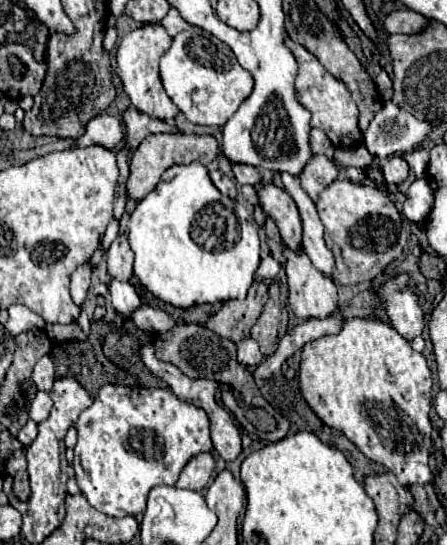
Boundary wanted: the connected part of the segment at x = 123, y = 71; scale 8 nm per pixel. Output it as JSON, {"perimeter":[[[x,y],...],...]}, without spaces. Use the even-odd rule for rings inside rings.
{"perimeter":[[[146,24],[138,30],[128,32],[120,44],[118,44],[118,52],[116,52],[116,72],[124,84],[126,94],[130,96],[132,104],[138,110],[144,110],[146,114],[160,118],[160,120],[170,120],[178,116],[178,106],[168,98],[162,82],[160,82],[160,74],[158,74],[158,64],[160,58],[168,52],[172,44],[172,38],[168,36],[168,32],[164,30],[164,26],[160,24]]]}

